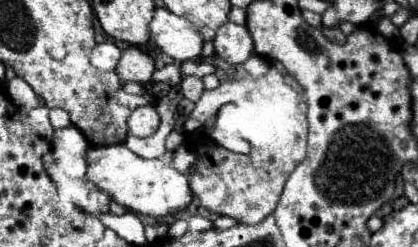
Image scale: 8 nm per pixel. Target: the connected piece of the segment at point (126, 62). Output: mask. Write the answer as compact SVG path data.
M128 46L122 52L122 58L116 66L116 74L120 76L122 82L140 82L140 84L150 82L154 70L156 70L154 58L140 46Z

